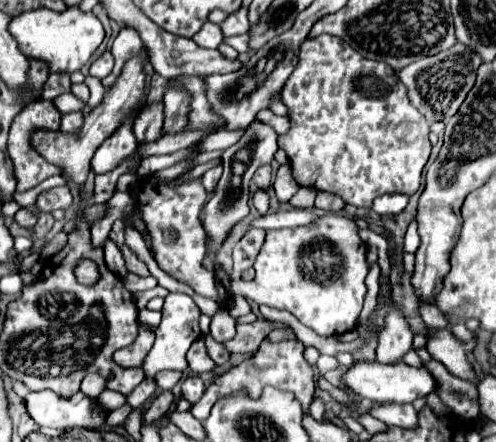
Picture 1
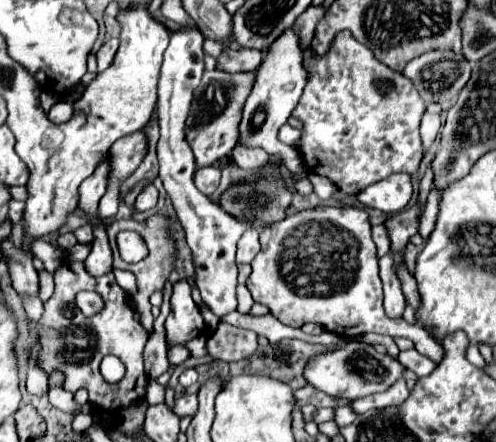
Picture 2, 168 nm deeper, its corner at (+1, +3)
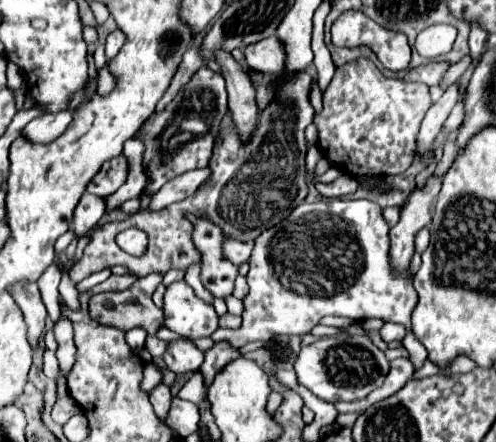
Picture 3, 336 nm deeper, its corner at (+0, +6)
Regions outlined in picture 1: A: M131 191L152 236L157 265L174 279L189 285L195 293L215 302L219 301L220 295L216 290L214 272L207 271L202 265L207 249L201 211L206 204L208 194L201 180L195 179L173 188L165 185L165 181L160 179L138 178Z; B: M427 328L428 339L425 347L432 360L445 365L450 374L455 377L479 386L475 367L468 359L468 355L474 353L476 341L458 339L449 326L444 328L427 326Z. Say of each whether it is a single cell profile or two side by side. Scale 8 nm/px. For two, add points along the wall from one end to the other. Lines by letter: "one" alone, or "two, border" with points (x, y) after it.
A: one
B: one

